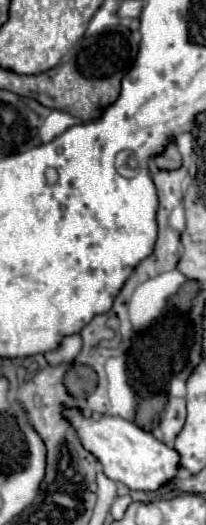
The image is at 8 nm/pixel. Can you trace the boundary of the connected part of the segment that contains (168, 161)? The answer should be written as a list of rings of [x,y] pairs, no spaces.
[[[173,145],[173,149],[171,149],[171,147],[167,147],[163,155],[155,157],[155,165],[157,165],[159,169],[165,169],[165,171],[179,169],[179,167],[183,165],[183,159],[181,159],[181,153],[179,153],[179,149],[177,149],[175,145]]]

